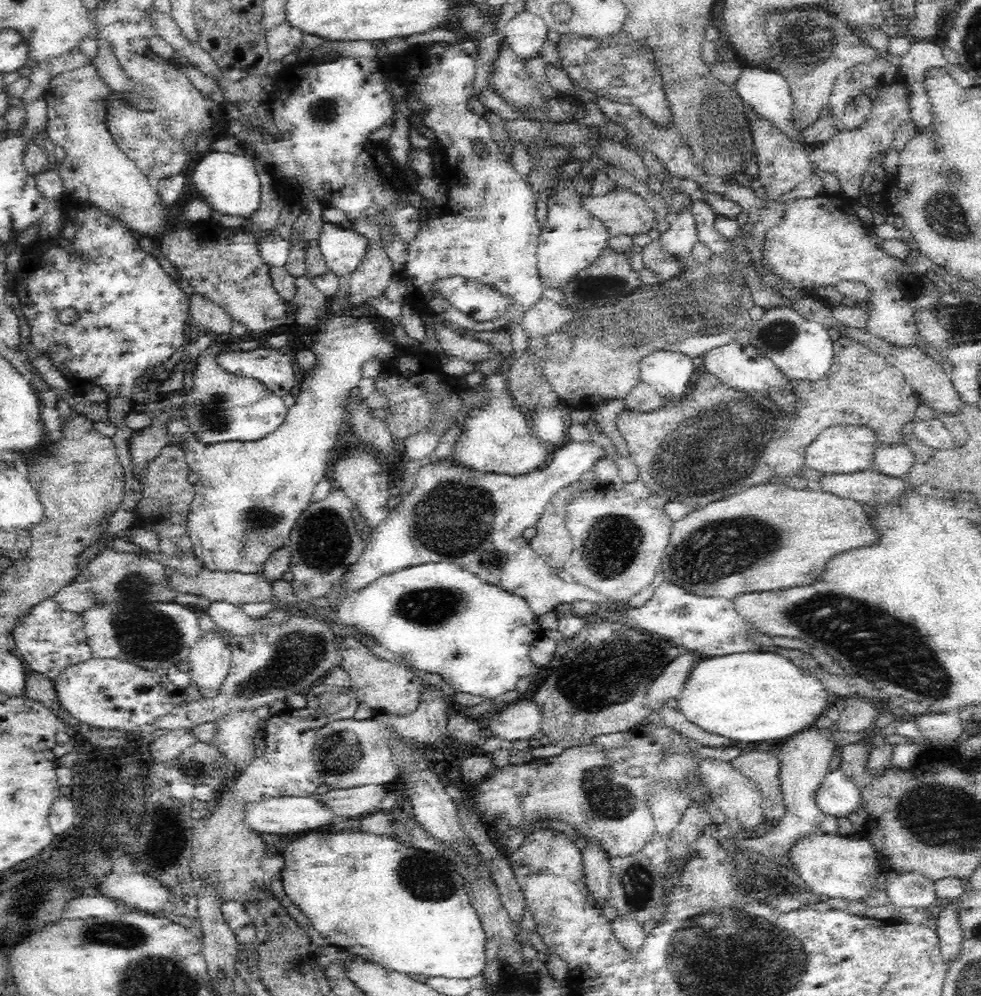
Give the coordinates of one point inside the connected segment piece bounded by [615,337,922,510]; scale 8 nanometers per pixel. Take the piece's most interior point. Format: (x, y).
(713, 441)

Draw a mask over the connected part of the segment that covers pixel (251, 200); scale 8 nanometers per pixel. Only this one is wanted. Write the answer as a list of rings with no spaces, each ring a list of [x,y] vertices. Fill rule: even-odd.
[[[206,152],[196,168],[193,168],[190,180],[210,211],[247,217],[256,212],[260,204],[260,181],[256,167],[250,154],[236,156],[228,152]]]

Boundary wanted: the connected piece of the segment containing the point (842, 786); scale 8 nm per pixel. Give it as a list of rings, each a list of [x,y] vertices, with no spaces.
[[[839,769],[830,771],[813,794],[817,810],[822,815],[847,817],[860,807],[859,794],[854,785],[842,776]]]

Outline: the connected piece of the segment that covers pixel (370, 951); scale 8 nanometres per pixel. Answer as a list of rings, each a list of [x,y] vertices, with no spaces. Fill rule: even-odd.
[[[314,830],[306,832],[302,836],[290,838],[286,842],[286,848],[280,852],[284,864],[281,870],[283,890],[293,902],[298,906],[300,912],[310,918],[312,928],[320,934],[328,936],[332,944],[338,944],[341,951],[363,954],[368,958],[374,959],[388,969],[392,969],[407,974],[422,974],[428,978],[442,976],[442,978],[456,978],[456,980],[472,980],[476,976],[482,976],[486,970],[486,933],[481,925],[479,914],[472,906],[468,892],[465,889],[464,877],[459,873],[451,860],[446,858],[442,851],[430,852],[414,847],[408,847],[404,843],[397,841],[388,835],[374,836],[374,833],[364,834],[364,832],[324,832],[324,830]]]

